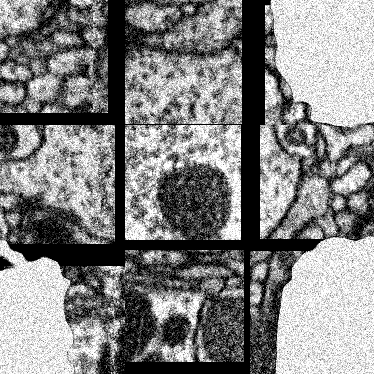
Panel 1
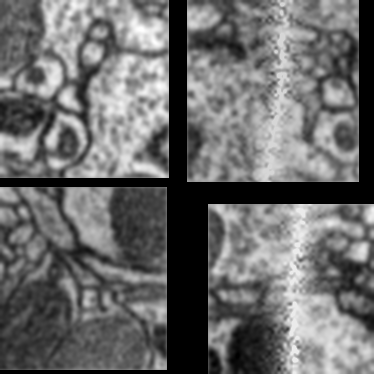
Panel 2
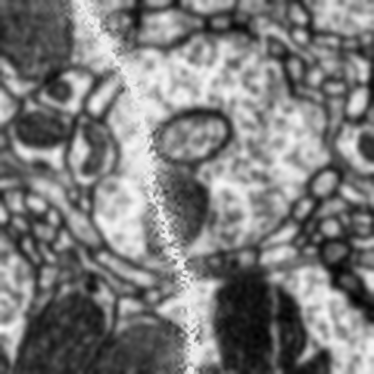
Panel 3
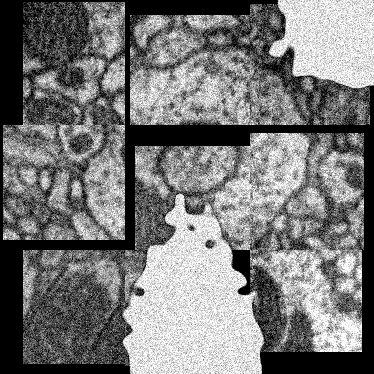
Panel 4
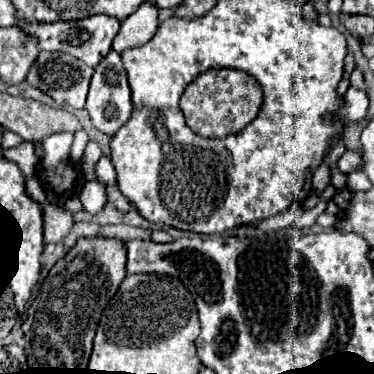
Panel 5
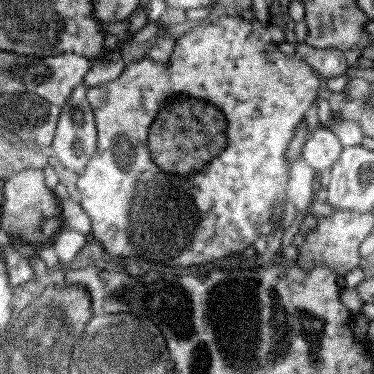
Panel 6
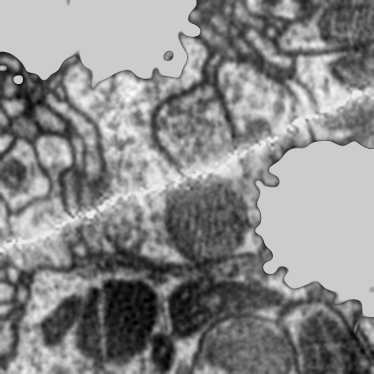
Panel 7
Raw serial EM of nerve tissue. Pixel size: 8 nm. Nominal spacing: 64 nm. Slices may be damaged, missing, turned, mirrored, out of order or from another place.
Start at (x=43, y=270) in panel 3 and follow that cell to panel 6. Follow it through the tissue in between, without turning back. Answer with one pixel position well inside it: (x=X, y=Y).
(x=19, y=270)

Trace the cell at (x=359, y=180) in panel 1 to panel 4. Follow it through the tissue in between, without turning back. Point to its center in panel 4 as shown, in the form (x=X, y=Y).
(x=29, y=175)

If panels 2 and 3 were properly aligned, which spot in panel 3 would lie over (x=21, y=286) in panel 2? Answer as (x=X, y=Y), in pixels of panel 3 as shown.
(x=56, y=296)

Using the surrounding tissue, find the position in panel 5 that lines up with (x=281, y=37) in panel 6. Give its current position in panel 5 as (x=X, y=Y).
(x=316, y=2)

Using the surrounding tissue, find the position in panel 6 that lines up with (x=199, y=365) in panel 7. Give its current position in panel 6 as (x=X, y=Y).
(x=167, y=362)

